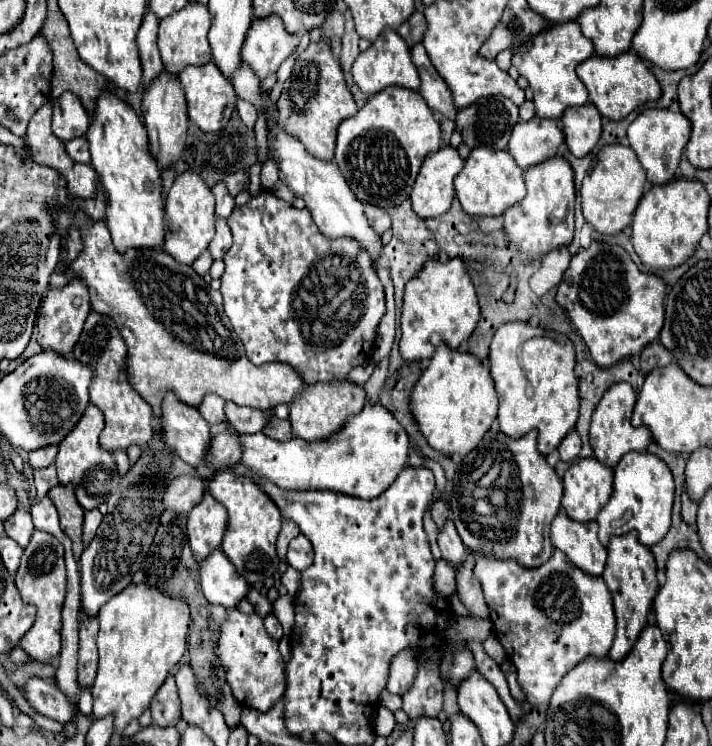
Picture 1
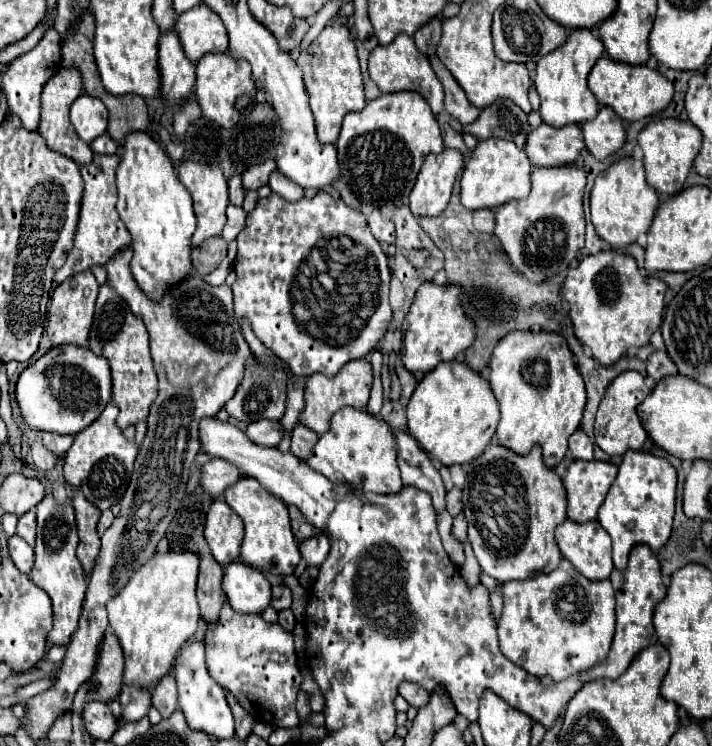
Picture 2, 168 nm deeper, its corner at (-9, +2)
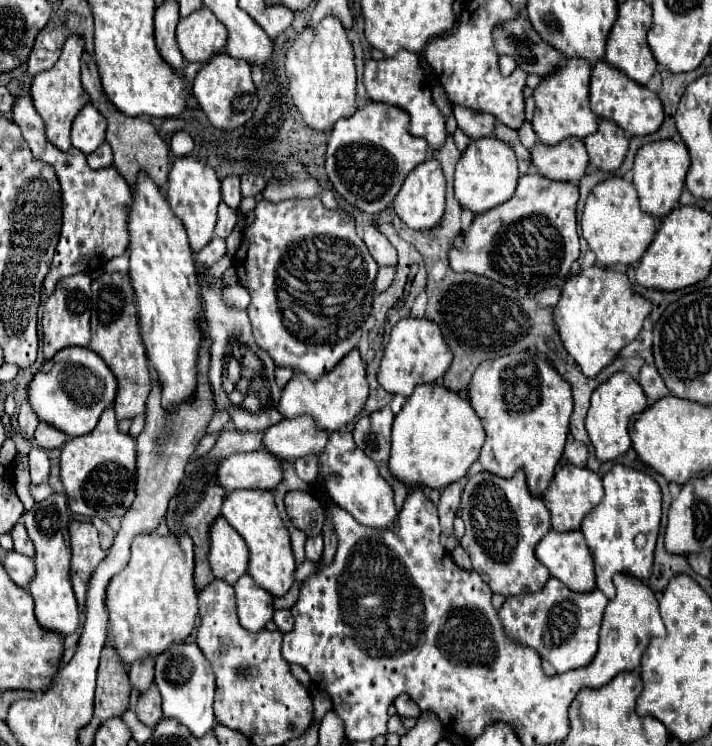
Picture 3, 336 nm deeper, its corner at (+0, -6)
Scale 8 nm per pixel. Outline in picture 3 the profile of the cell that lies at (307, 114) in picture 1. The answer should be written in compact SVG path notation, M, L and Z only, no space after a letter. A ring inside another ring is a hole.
M327 16L315 28L305 28L297 34L287 52L287 78L289 94L299 114L317 132L331 132L335 122L349 118L357 110L353 46L337 18Z

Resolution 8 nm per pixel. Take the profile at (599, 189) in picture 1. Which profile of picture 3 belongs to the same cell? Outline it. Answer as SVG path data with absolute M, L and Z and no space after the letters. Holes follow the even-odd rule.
M611 176L603 182L599 182L583 208L581 218L581 234L587 240L589 248L597 254L599 266L611 266L611 264L635 264L647 246L651 244L655 236L655 224L653 216L643 212L639 208L635 186L621 176Z

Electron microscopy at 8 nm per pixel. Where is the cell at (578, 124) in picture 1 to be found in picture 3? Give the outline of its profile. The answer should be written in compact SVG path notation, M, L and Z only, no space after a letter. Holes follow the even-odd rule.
M609 118L599 120L599 128L595 134L589 134L583 140L589 162L599 170L617 170L627 154L629 138L625 132Z

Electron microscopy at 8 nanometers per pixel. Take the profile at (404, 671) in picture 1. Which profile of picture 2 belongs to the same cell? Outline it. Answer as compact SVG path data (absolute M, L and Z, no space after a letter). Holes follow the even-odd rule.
M402 682L400 684L400 696L414 708L422 708L424 704L428 704L430 694L420 686L420 684L412 684L412 682Z

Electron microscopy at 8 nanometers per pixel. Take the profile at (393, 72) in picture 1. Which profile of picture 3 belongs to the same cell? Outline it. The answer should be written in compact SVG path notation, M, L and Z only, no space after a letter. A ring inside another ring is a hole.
M399 50L393 58L383 58L383 60L367 60L365 70L363 70L363 84L371 100L399 106L411 116L409 132L415 132L415 136L423 136L429 142L429 148L439 148L447 136L445 130L445 120L439 114L437 106L433 104L431 90L425 84L425 76L419 64L419 56L409 52L409 50Z

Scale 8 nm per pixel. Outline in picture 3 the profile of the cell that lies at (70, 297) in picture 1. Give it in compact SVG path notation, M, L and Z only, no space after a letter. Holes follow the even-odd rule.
M75 274L57 284L55 292L43 304L43 354L53 358L59 350L69 346L89 344L89 300L91 300L91 278L89 274Z

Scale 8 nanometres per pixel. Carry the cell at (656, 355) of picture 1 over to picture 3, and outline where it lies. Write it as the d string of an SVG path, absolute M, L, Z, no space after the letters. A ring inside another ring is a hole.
M643 364L641 372L639 372L639 384L641 384L641 388L649 400L659 400L659 398L669 394L669 390L667 390L663 378L659 376L655 364Z

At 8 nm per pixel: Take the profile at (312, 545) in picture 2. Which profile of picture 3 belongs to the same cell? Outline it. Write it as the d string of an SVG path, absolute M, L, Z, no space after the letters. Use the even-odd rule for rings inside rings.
M313 536L313 538L307 538L305 542L305 554L309 560L317 562L323 554L323 538L321 536Z

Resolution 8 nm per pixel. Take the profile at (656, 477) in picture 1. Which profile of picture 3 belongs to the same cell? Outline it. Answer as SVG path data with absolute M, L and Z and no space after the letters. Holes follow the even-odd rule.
M615 464L605 474L603 488L605 488L605 496L599 502L599 506L595 506L583 518L581 532L595 556L597 588L607 598L613 598L615 572L629 572L639 580L647 580L647 576L651 576L653 552L655 552L659 524L661 524L661 488L645 472L627 468L623 464Z

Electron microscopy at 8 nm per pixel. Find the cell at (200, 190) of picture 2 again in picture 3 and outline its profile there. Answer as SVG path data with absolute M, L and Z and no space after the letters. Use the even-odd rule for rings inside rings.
M177 158L169 172L167 200L171 204L171 210L179 216L179 220L187 230L191 250L199 252L213 238L213 228L217 222L217 206L221 202L221 182L217 180L215 170L193 158Z

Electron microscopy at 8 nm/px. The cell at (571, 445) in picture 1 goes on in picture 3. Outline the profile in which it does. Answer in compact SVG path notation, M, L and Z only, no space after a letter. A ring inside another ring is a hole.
M573 440L573 442L567 442L567 446L565 446L565 458L569 460L569 462L573 462L575 466L585 466L587 464L587 448L585 448L585 444L581 444L581 442L577 442L577 440Z

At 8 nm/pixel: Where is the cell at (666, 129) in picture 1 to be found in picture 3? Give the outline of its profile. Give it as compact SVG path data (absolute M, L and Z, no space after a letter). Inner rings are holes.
M659 140L641 146L633 162L633 184L637 188L643 212L649 212L659 218L667 216L681 196L687 170L689 170L689 150L685 148L683 142Z

